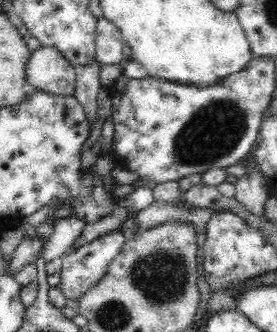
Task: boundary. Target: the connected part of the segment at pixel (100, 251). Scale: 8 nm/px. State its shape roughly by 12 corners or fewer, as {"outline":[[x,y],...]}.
{"outline":[[113,230],[65,255],[57,288],[78,303],[121,251]]}

